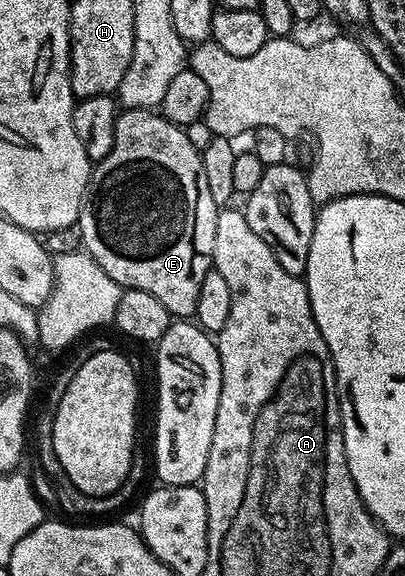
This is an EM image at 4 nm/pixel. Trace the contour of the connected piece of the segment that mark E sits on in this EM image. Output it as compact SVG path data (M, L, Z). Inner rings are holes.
M141 109L120 110L115 116L115 144L111 152L104 159L98 160L94 164L91 173L91 183L87 186L87 197L83 200L83 211L79 214L77 230L82 246L85 251L93 257L105 269L109 275L122 289L141 289L145 293L153 293L165 309L173 317L191 317L194 316L197 309L197 293L201 293L201 281L205 281L205 273L213 270L213 237L217 237L217 217L219 216L220 204L213 201L209 194L209 184L205 178L205 165L200 151L189 141L186 130L178 127L176 123L170 123L168 119L163 118L162 114L154 110L142 111Z

